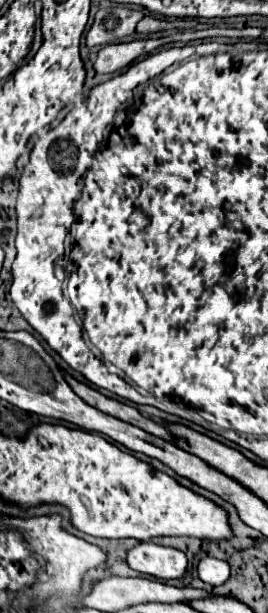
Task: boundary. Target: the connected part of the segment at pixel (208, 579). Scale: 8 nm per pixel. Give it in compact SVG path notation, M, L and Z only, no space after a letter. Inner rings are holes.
M204 557L198 563L198 575L208 585L224 585L230 579L230 565L214 557Z

